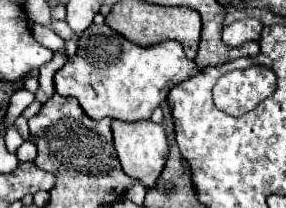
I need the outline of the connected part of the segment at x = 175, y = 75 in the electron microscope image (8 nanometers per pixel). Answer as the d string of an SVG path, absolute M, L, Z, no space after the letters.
M92 24L80 34L76 56L56 72L54 86L58 94L74 96L82 110L94 120L110 116L136 122L140 118L150 118L152 112L166 100L170 88L196 76L196 72L196 62L186 58L180 42L170 40L154 46L138 46L106 24Z

